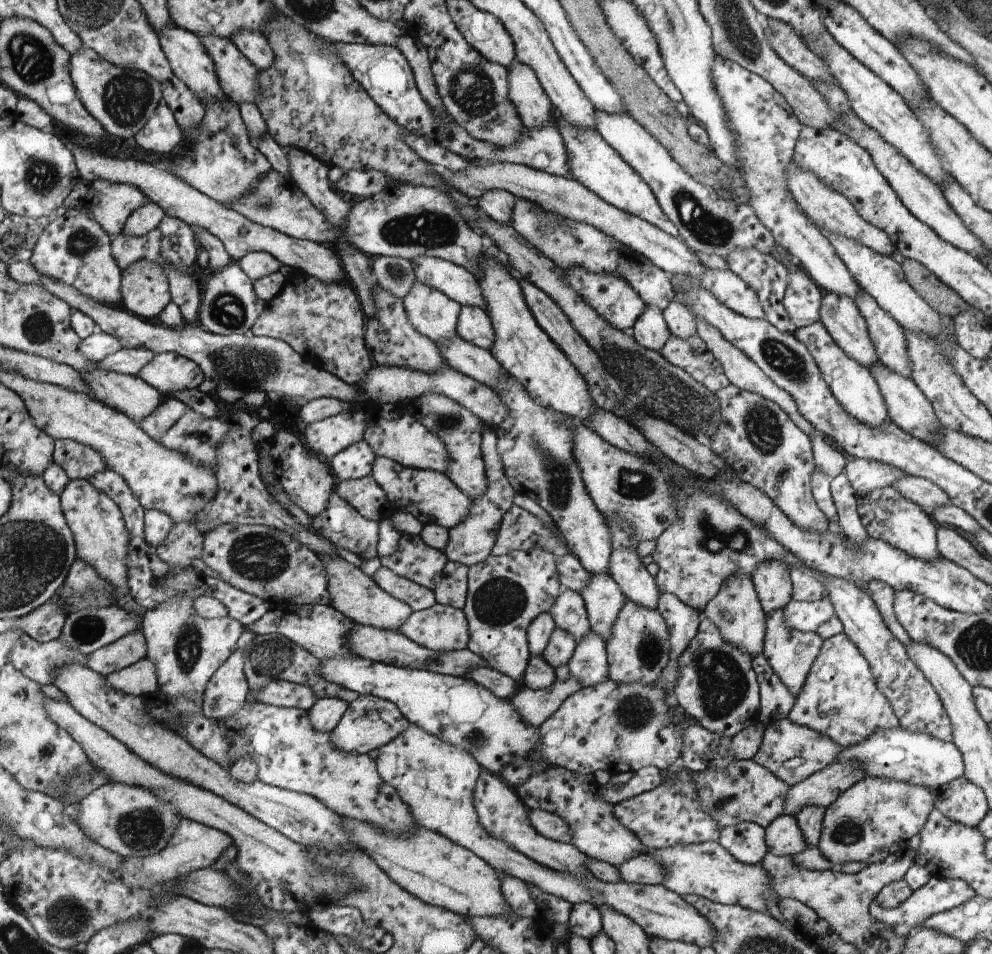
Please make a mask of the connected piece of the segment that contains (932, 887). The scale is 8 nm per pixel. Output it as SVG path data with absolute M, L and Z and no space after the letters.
M933 877L921 888L914 890L912 895L901 906L892 909L882 908L878 902L870 904L869 912L872 918L880 920L884 926L888 926L896 936L908 937L914 930L920 928L922 922L934 914L939 914L968 902L974 898L974 890L962 879L950 879L949 877Z

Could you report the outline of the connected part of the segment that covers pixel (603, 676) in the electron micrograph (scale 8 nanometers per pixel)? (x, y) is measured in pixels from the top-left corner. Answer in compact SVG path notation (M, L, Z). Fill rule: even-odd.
M590 631L584 640L578 642L567 665L570 676L574 675L584 687L596 686L608 679L609 665L602 637Z

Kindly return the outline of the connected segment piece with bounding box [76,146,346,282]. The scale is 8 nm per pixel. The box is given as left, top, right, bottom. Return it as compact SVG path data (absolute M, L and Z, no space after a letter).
M76 146L76 160L80 160L80 178L90 184L96 180L108 180L123 184L134 184L147 194L149 201L158 204L168 217L180 218L190 226L197 226L208 230L219 238L226 246L232 262L239 262L244 256L255 251L271 253L276 260L293 270L308 272L309 276L319 277L323 282L343 282L346 271L338 257L336 249L315 241L296 239L276 231L274 228L264 227L242 216L227 205L213 200L198 189L193 188L186 181L180 180L173 172L166 172L161 166L152 166L140 160L120 160L106 154L98 154L94 150Z

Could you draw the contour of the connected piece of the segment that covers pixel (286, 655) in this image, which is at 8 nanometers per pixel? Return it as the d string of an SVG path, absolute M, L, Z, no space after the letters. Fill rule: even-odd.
M256 635L252 644L244 648L246 653L246 663L244 664L244 673L247 676L247 682L250 686L250 694L247 696L247 702L257 702L256 692L260 688L265 688L270 680L284 680L294 684L304 684L310 686L312 691L322 698L340 698L349 705L359 699L359 694L351 689L344 689L334 682L326 680L320 674L320 659L312 656L307 649L298 644L292 644L292 641L276 635Z

